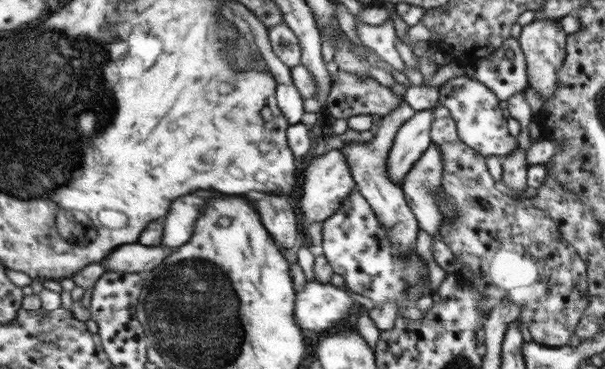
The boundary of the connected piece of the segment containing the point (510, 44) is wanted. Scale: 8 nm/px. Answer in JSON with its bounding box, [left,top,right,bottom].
[465,37,527,101]

